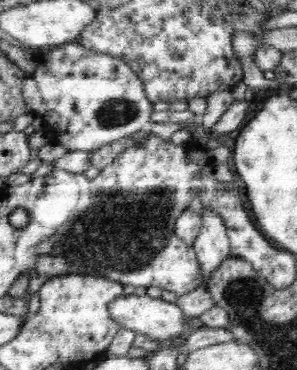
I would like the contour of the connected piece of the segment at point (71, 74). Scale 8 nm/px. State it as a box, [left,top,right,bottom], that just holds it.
[31,42,154,151]

